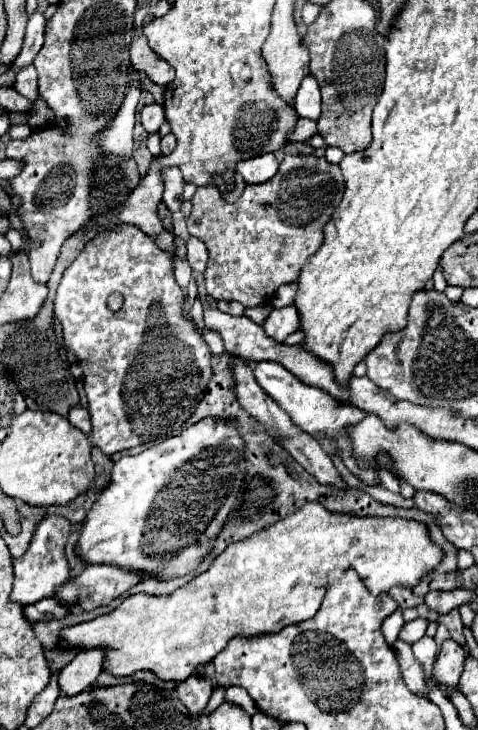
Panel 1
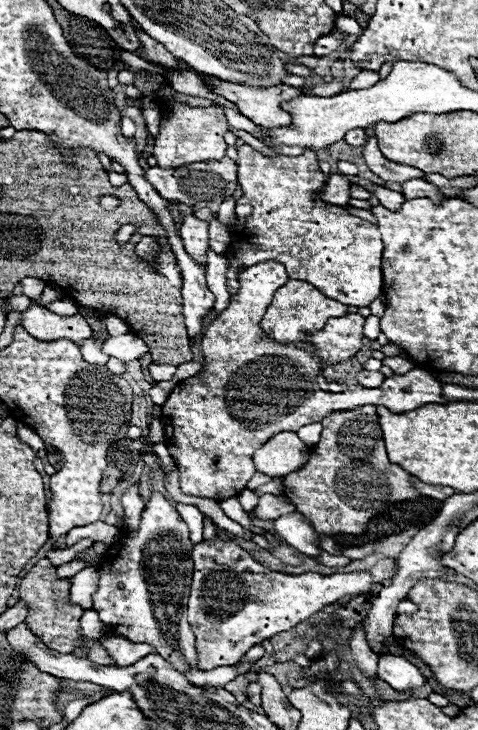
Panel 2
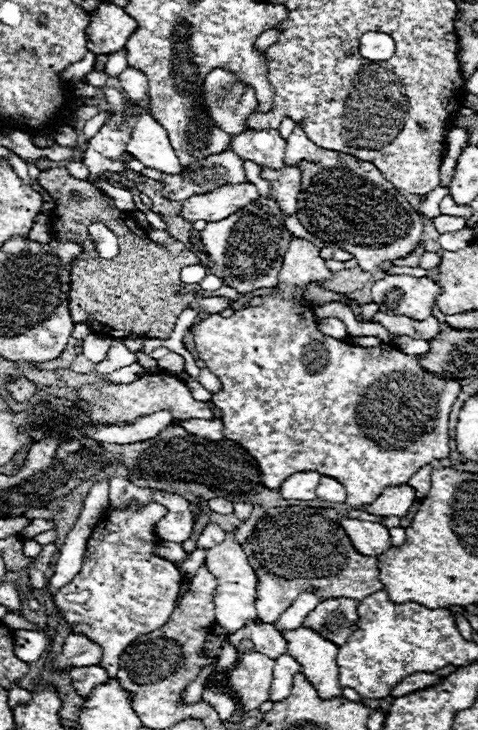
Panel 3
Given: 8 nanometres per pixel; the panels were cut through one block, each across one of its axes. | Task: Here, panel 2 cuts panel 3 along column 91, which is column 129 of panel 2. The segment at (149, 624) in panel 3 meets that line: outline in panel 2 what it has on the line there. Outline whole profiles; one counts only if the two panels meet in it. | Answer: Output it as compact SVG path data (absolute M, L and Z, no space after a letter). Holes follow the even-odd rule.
M152 492L152 496L150 496L150 502L148 502L148 506L144 508L144 512L142 512L142 522L140 522L140 528L138 528L138 532L136 534L122 534L110 548L108 548L108 552L102 556L102 560L100 560L100 566L98 566L98 572L100 572L100 582L98 582L98 590L96 590L96 594L94 594L94 610L100 614L100 620L102 622L108 622L108 626L110 626L110 634L114 634L114 636L122 636L122 638L128 638L128 640L132 640L132 642L146 642L146 644L150 644L150 646L154 646L156 648L156 652L166 660L166 662L170 662L180 674L184 674L192 684L196 684L196 686L226 686L230 680L234 680L238 674L246 674L250 668L252 668L252 662L248 662L248 664L242 664L240 668L236 668L236 666L220 666L220 668L212 668L212 670L200 670L198 668L198 652L196 652L196 638L194 638L194 634L192 634L192 630L190 630L190 624L188 624L188 620L186 620L186 614L180 614L180 612L184 612L186 610L186 602L188 602L188 592L190 592L190 582L192 582L192 562L190 562L190 550L192 550L192 542L190 542L190 534L188 534L188 526L184 524L184 520L180 518L180 514L172 508L172 504L170 504L170 500L166 500L160 492Z

